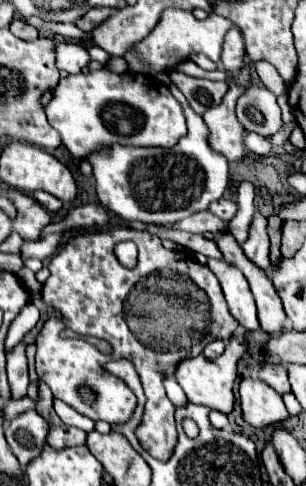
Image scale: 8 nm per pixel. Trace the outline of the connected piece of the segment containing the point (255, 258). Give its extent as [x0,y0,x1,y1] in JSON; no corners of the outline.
[242,213,272,273]

